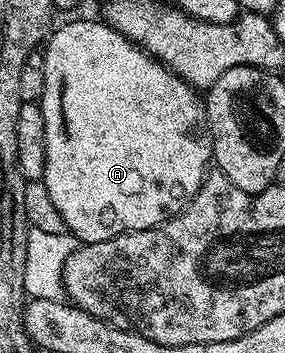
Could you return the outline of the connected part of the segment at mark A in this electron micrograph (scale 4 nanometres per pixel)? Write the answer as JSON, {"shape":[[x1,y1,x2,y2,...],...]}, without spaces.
{"shape":[[74,19,71,23,55,26,52,34,44,44,46,59,41,60,44,73,44,89,40,106,44,113,44,141,46,142,46,160,41,183,52,196,52,205,60,209,60,217,64,217,64,225,69,234,77,237,82,243,99,243,108,241,125,231,143,231,155,227,179,215,200,185,206,180,212,167,212,140,210,138,210,125,206,121,206,105,203,96,193,87,189,87,179,75,174,75,159,63,153,55,137,47,131,39,126,39,116,29,112,29,105,21,98,23,94,19]]}

